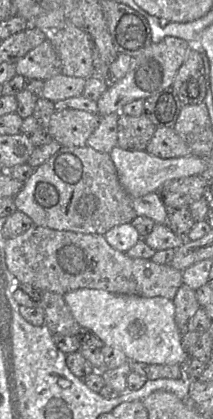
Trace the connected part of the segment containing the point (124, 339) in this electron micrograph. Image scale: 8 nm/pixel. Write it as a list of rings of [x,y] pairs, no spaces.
[[[85,288],[68,292],[63,298],[84,330],[95,334],[105,345],[120,348],[129,362],[181,365],[189,357],[182,346],[183,332],[175,322],[173,300]]]

